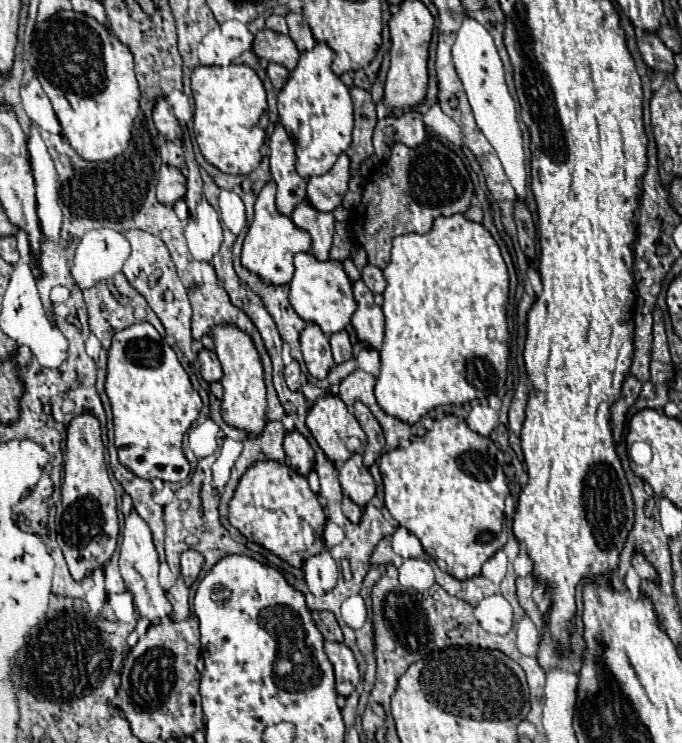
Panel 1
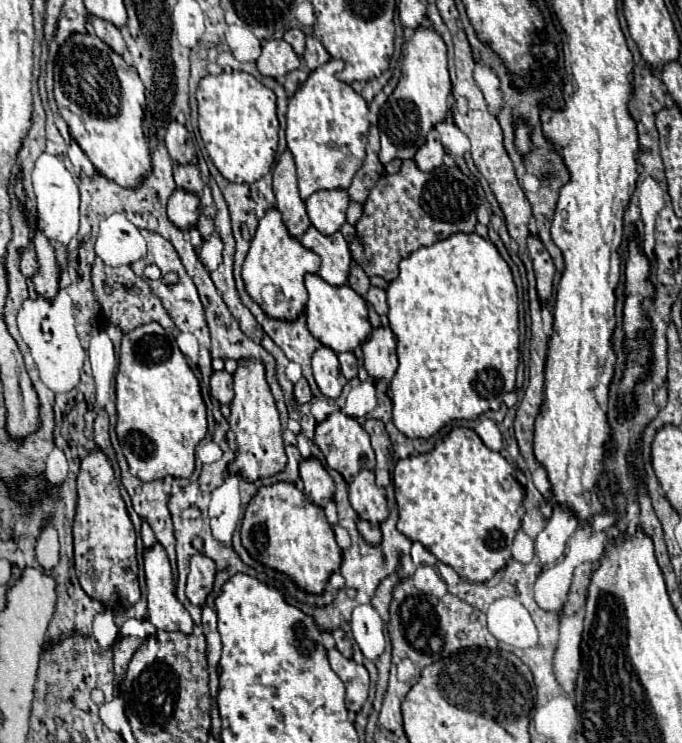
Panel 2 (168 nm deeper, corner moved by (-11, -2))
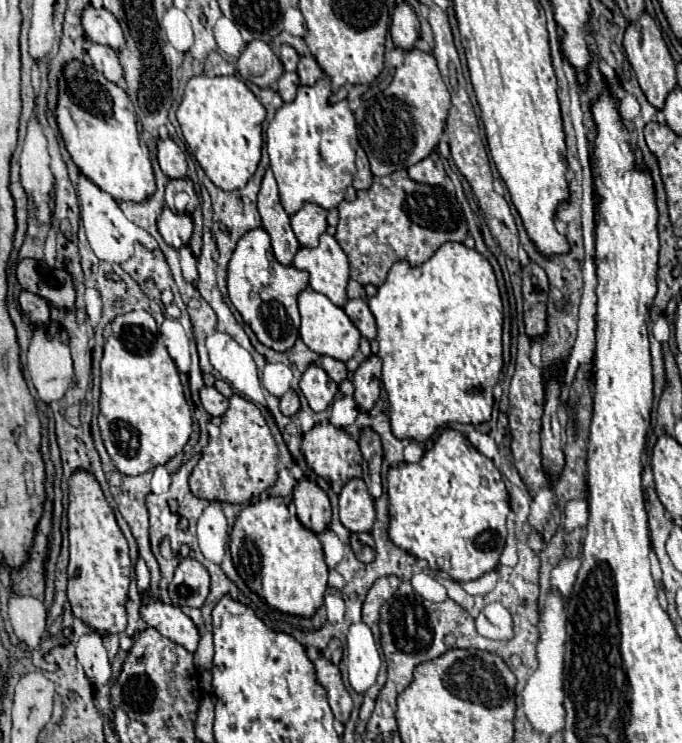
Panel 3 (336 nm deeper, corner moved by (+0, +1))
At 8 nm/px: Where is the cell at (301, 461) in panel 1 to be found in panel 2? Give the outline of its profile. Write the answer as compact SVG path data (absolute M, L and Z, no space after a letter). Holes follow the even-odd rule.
M317 458L303 460L299 470L301 470L303 486L305 486L303 492L307 494L307 498L313 504L323 508L327 502L333 500L333 494L335 494L333 478L327 474L327 470L321 466L321 462Z

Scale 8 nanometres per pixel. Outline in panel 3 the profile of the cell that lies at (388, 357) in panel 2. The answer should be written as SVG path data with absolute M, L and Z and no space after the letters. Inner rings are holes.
M368 355L354 371L354 399L362 411L370 411L380 397L382 363L378 355Z

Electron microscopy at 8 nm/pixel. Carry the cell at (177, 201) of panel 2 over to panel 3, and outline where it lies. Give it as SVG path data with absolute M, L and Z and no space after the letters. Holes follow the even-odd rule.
M164 207L164 211L160 213L160 219L158 219L158 231L168 245L178 249L182 245L188 245L188 241L190 241L192 219L190 219L190 215L172 215L172 211L168 211L168 207Z

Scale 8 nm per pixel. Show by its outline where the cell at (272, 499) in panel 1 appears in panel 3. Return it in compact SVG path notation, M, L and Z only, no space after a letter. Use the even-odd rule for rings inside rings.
M270 495L246 505L232 527L230 551L236 571L270 607L290 615L310 617L322 605L328 587L328 565L320 539L296 515L290 515L286 499Z

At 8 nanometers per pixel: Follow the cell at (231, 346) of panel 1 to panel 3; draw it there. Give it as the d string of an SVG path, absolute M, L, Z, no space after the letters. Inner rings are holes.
M236 393L228 401L230 407L222 415L220 437L212 439L202 449L202 459L190 475L190 489L194 495L204 499L248 503L252 497L258 497L264 489L276 483L278 445L266 419L252 401Z

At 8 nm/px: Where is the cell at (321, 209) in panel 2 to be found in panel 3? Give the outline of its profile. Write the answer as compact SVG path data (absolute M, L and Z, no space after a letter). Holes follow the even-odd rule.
M304 203L296 215L292 215L292 229L300 241L302 247L316 247L318 237L326 231L328 211L322 207L316 207L316 203Z

